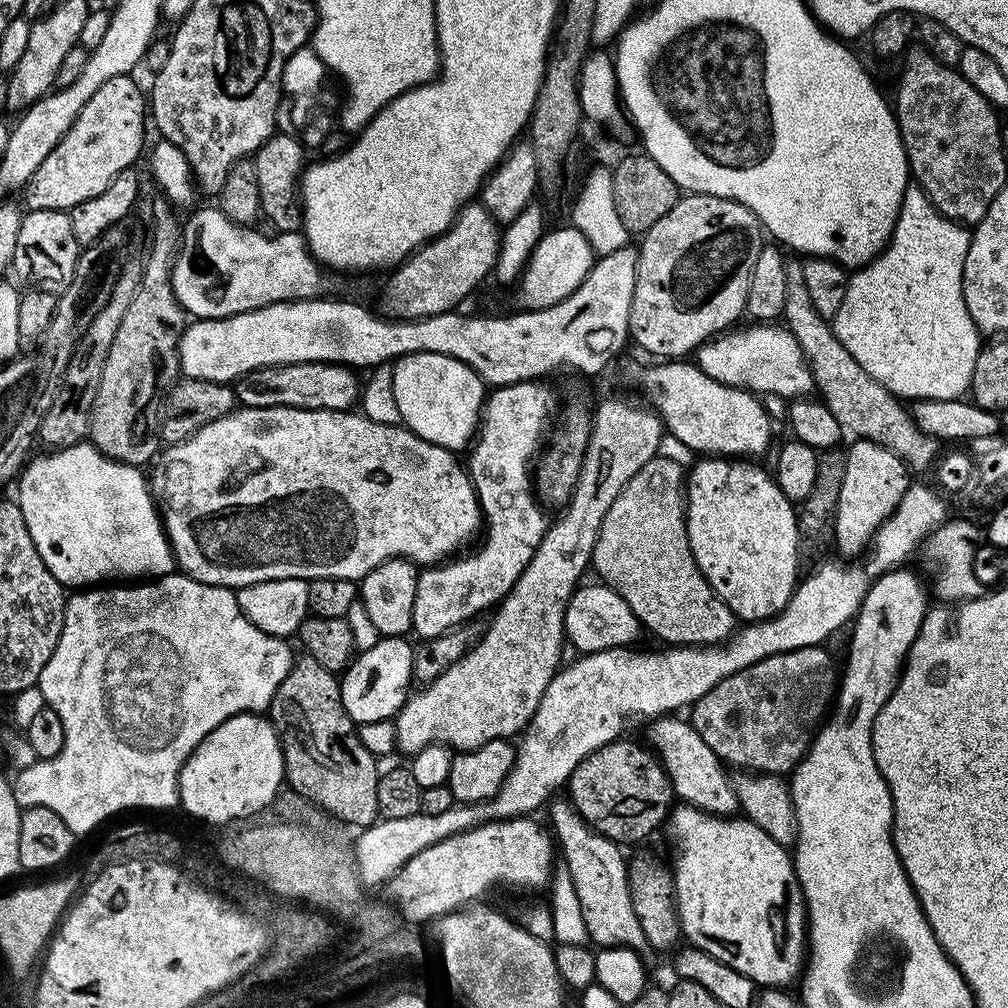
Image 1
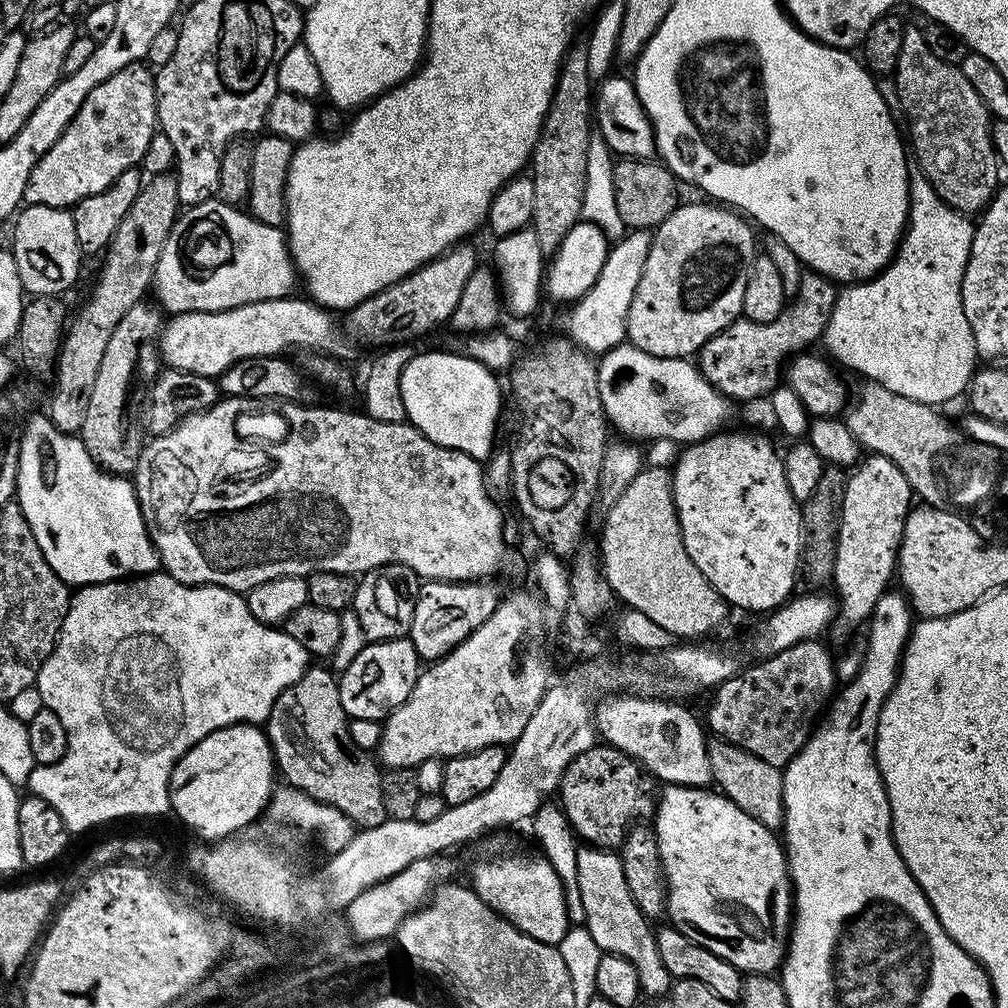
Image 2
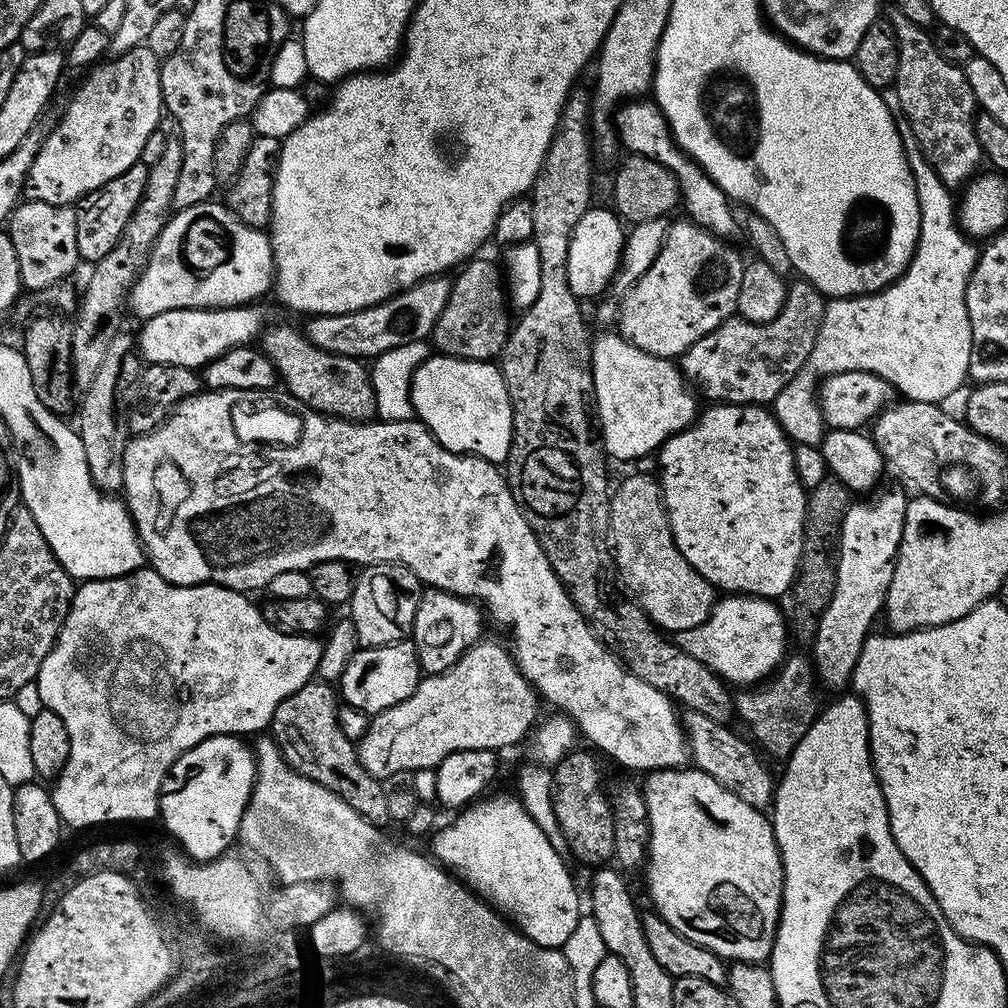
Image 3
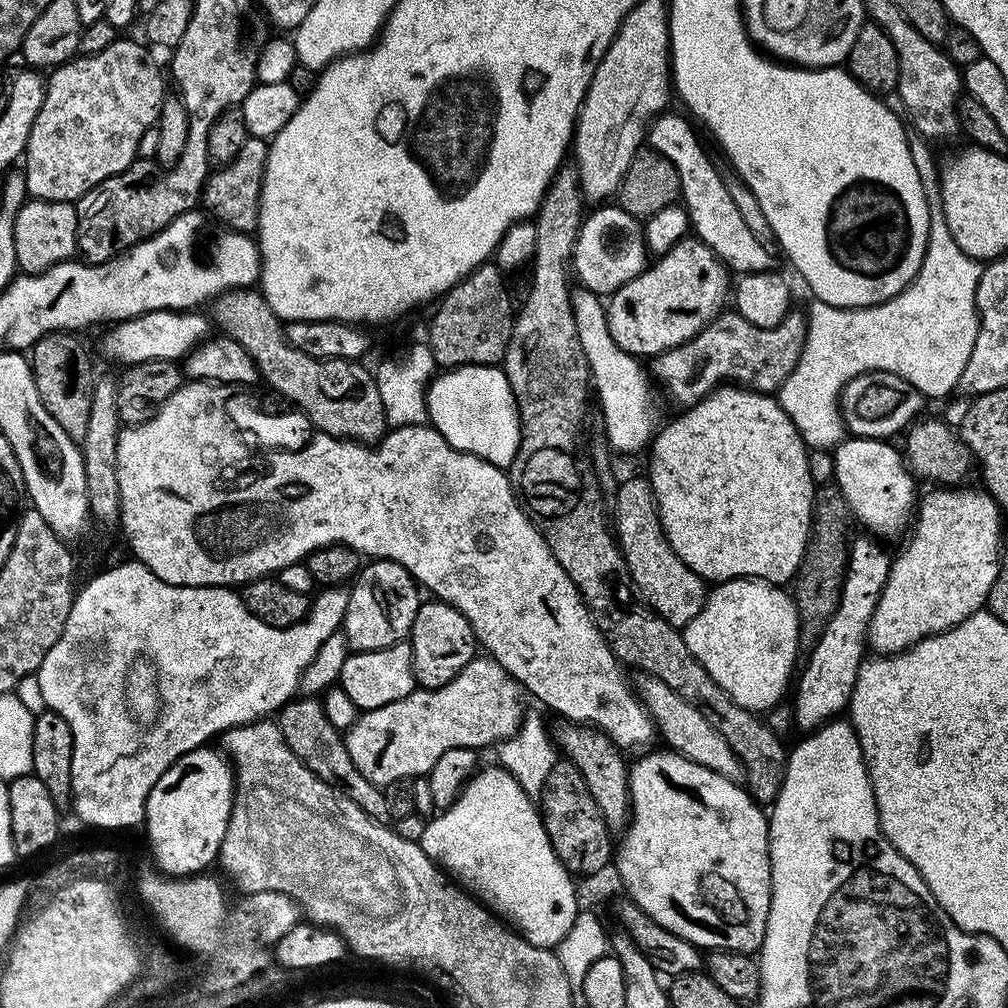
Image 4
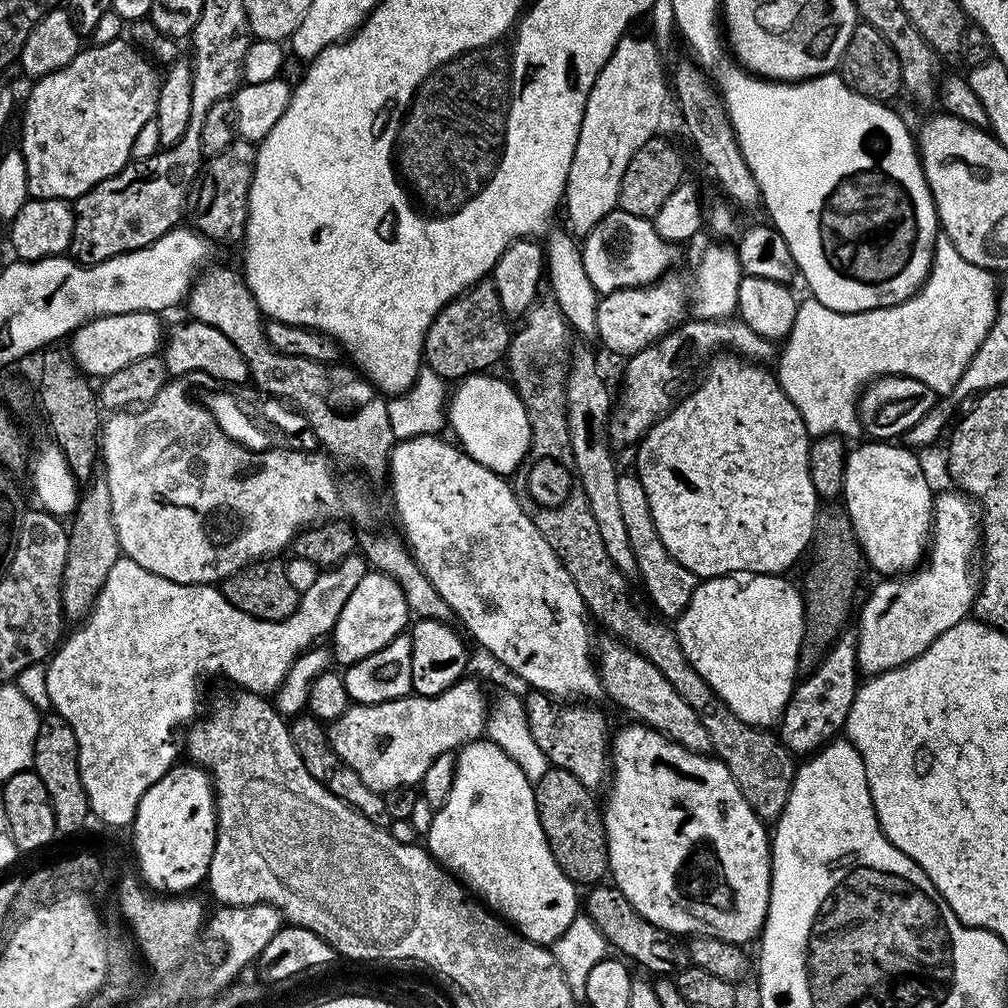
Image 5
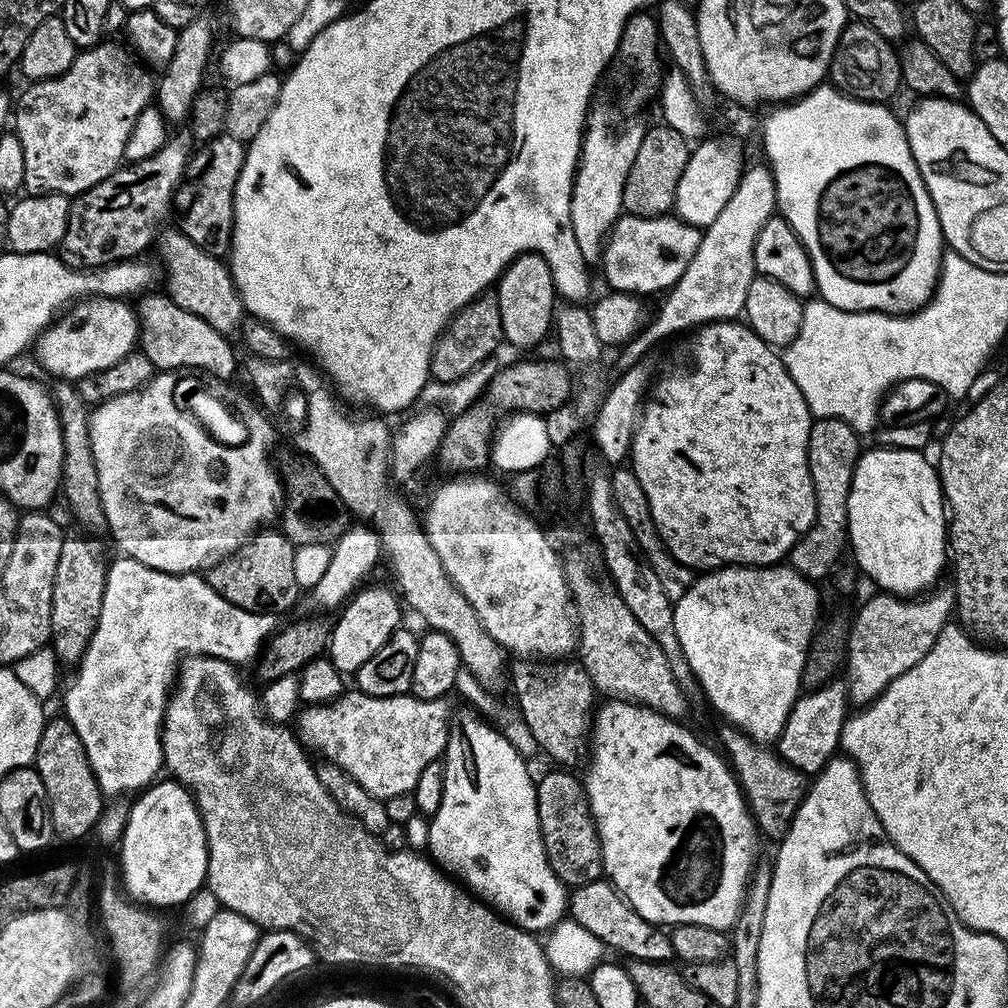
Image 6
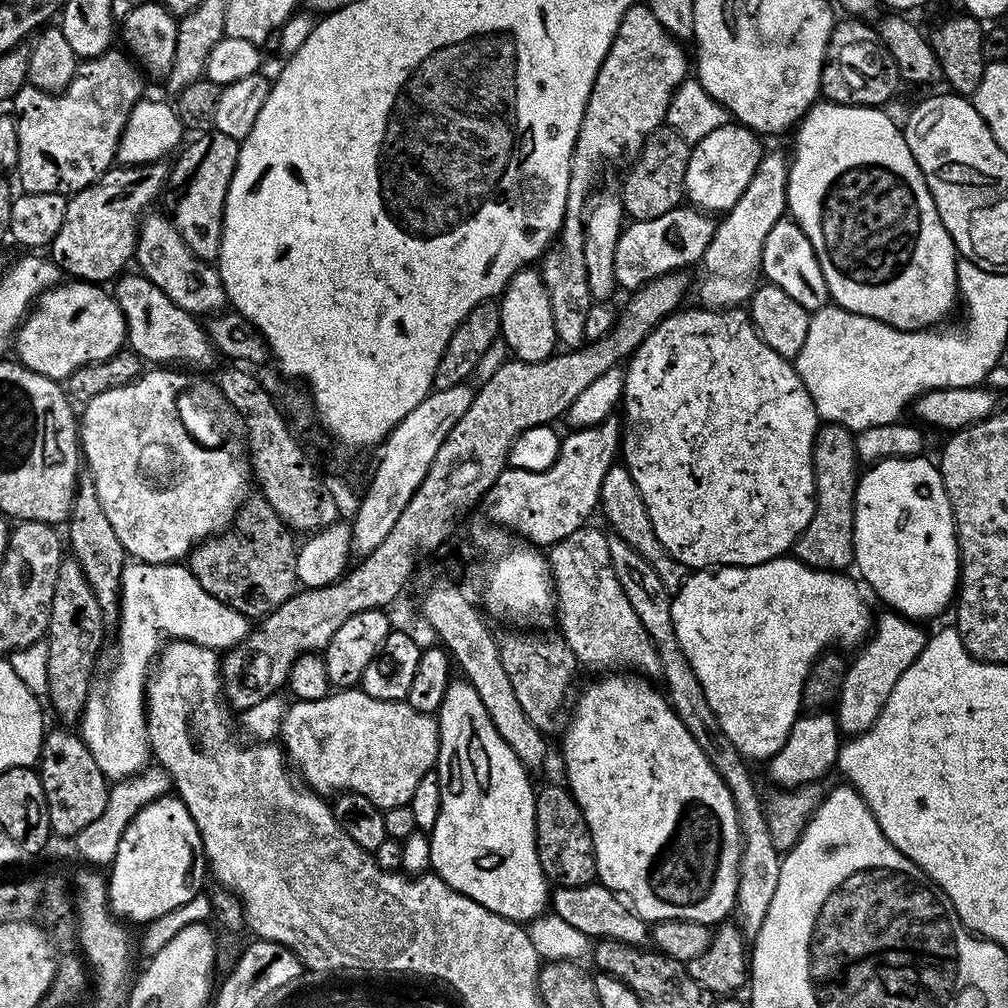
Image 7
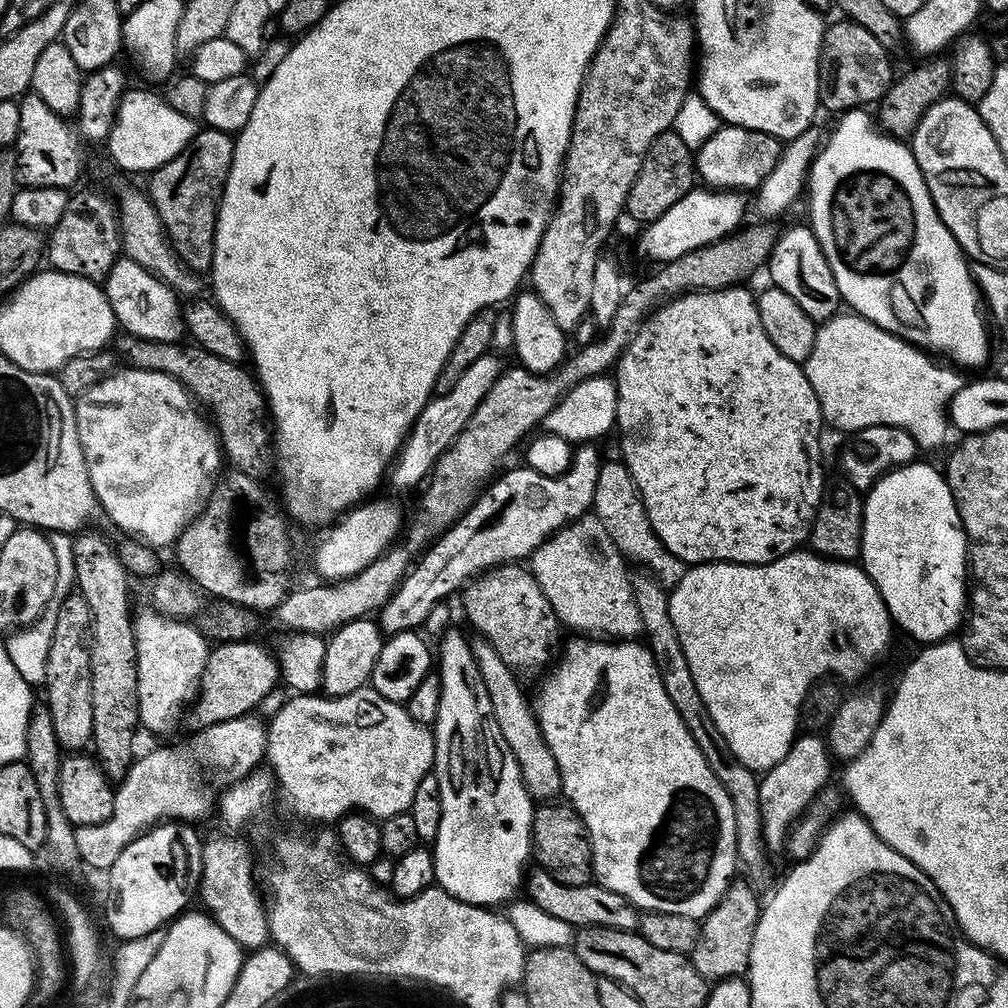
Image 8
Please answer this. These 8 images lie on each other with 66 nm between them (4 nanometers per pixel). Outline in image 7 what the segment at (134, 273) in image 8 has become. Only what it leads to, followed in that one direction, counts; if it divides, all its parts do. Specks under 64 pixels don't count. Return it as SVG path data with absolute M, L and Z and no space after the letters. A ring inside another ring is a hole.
M124 274L115 281L114 295L116 305L122 310L124 315L124 326L126 329L126 344L133 352L137 352L140 359L145 362L151 362L156 366L168 366L171 360L181 360L184 364L208 364L214 357L214 349L208 342L208 334L203 323L200 324L195 315L186 310L182 310L182 306L174 306L174 302L170 302L170 298L166 298L166 294L162 294L162 290L158 290L158 286L154 286L154 282L147 280L145 276L133 274L128 276Z

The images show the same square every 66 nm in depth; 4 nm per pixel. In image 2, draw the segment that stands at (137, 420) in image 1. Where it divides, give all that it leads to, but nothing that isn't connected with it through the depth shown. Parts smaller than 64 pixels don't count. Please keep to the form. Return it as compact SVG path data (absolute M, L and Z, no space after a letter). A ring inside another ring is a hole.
M141 302L130 306L122 322L114 326L114 334L110 334L110 343L106 345L102 362L98 365L98 378L94 381L94 391L90 394L86 419L82 421L78 433L86 446L86 454L90 454L98 467L113 476L127 477L135 473L140 457L141 445L128 440L128 432L124 429L124 407L128 404L128 391L131 390L132 383L139 376L145 382L151 381L158 371L158 341L162 331L160 316L162 317L161 309L155 303Z

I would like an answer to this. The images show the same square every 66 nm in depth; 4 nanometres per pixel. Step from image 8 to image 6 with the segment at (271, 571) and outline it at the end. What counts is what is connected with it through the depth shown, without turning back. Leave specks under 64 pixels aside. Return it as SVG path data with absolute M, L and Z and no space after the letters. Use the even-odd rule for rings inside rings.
M261 530L256 533L252 539L247 540L240 549L234 554L230 554L226 559L220 560L217 564L213 564L207 569L206 579L208 585L218 594L222 594L222 598L226 598L226 602L230 602L234 606L238 606L242 610L250 610L251 612L262 612L265 614L276 614L272 612L288 612L296 604L296 599L302 596L302 590L298 586L298 582L294 578L294 554L297 545L288 541L283 531L268 532L272 530Z

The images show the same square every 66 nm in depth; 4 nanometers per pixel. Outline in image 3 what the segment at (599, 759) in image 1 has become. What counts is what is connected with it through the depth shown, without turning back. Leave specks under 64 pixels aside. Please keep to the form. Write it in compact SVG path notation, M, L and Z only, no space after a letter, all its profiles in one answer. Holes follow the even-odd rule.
M571 750L566 753L560 761L556 762L551 769L552 773L552 802L554 804L554 818L558 818L558 826L562 830L562 838L564 839L564 847L576 860L581 860L584 864L592 864L591 866L604 866L609 863L614 857L614 818L612 817L612 805L610 803L609 793L606 791L606 784L604 788L604 776L600 773L600 764L595 760L597 757L591 751L578 752L579 750Z

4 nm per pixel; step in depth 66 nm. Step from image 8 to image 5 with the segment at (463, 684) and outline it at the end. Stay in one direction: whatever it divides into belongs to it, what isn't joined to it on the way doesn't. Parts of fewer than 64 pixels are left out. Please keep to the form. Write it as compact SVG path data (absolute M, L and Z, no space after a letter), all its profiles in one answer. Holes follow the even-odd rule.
M481 738L459 749L450 794L435 813L426 837L426 848L433 860L443 865L465 889L475 893L495 915L507 921L530 942L552 946L560 935L566 933L566 928L578 915L577 885L562 874L558 862L554 862L554 854L550 854L546 834L542 834L542 822L538 822L533 781L518 770L515 762L497 744Z

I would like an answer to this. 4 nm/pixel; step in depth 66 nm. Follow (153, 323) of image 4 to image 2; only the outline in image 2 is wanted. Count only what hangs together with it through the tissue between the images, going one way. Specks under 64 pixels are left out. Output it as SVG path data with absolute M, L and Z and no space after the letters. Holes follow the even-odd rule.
M311 299L267 300L266 302L250 302L246 306L238 306L221 312L181 312L173 315L172 320L163 325L158 341L158 352L163 363L169 368L186 370L190 374L202 374L218 378L228 368L234 367L246 358L259 356L278 356L287 353L287 348L308 348L312 352L322 352L337 358L347 357L348 340L341 321L336 320L331 311L320 307Z

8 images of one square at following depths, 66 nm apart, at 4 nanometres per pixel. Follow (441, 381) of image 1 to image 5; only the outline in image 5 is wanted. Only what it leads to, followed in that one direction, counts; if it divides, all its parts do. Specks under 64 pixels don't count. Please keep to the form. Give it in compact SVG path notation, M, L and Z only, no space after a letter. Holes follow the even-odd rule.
M477 374L466 376L455 385L456 393L451 393L447 401L447 423L456 431L455 439L459 447L474 462L486 466L491 472L505 478L511 477L511 472L524 460L524 455L529 455L532 446L532 423L528 420L528 412L524 409L524 403L520 400L515 387L507 379L499 380L496 374Z

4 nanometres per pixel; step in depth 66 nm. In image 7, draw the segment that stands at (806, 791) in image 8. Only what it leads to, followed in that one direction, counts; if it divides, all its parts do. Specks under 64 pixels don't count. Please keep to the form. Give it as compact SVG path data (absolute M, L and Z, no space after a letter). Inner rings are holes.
M812 710L796 717L794 726L790 726L790 734L786 734L786 742L778 754L767 761L768 776L773 785L784 790L791 790L803 784L815 784L823 781L828 771L837 767L836 759L840 753L842 733L838 721L831 711Z

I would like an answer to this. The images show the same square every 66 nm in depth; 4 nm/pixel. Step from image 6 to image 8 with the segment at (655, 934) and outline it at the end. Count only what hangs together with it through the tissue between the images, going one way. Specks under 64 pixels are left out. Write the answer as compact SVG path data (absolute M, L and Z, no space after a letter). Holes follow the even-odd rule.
M532 866L526 872L526 892L527 888L526 896L529 901L537 904L551 917L571 924L573 929L606 926L614 930L637 931L638 909L636 905L631 904L626 898L622 898L622 894L614 894L614 890L605 888L599 882L582 886L566 886L554 878L550 878L550 874L546 874L546 870Z

